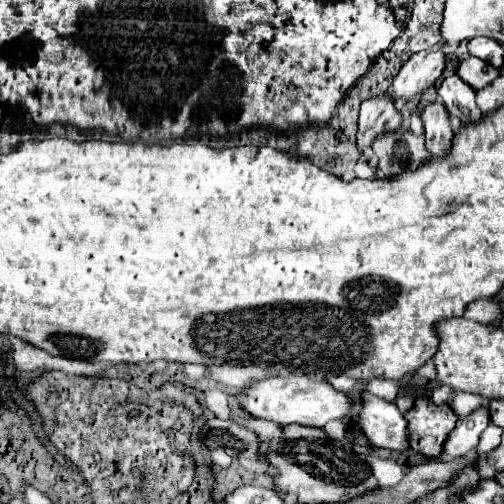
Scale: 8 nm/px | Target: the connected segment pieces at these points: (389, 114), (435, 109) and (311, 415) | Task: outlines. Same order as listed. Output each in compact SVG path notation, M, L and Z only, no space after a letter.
M382 94L364 100L360 106L360 122L358 122L358 148L368 150L368 146L376 140L376 136L390 130L398 130L400 120L402 116L392 96Z
M442 102L428 104L422 116L424 116L424 128L426 128L426 150L434 156L444 156L454 136L444 104Z
M288 374L288 376L272 376L266 380L258 380L246 390L246 394L248 398L242 404L242 408L248 414L252 414L254 418L272 420L282 426L302 424L302 426L324 428L326 422L344 418L352 412L352 400L348 398L348 394L332 388L332 384L328 384L326 380L312 380L308 376Z

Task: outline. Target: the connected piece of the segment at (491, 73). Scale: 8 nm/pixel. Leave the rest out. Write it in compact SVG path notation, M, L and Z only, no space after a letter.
M470 56L470 58L462 60L462 64L458 68L458 76L474 90L482 90L490 82L494 82L500 76L500 72L496 68L492 68L490 64L486 64L484 60Z

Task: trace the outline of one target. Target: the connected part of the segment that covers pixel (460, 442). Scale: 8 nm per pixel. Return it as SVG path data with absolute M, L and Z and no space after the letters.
M486 408L474 410L468 418L460 420L456 424L456 428L448 434L442 452L448 458L458 458L458 456L468 454L470 450L476 450L478 440L480 440L480 434L486 430L488 424L490 424L488 410Z

